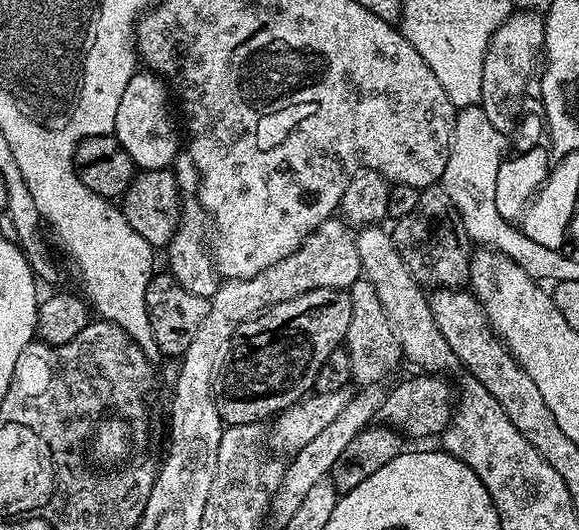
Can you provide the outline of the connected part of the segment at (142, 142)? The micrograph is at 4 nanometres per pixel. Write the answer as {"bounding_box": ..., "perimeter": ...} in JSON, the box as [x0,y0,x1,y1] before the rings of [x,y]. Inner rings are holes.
{"bounding_box":[114,71,182,170],"perimeter":[[[138,71],[128,78],[126,91],[122,91],[114,136],[118,143],[122,143],[137,170],[167,169],[173,164],[171,161],[175,159],[176,152],[182,149],[182,137],[176,134],[176,121],[168,106],[167,87],[165,78],[151,71]]]}

